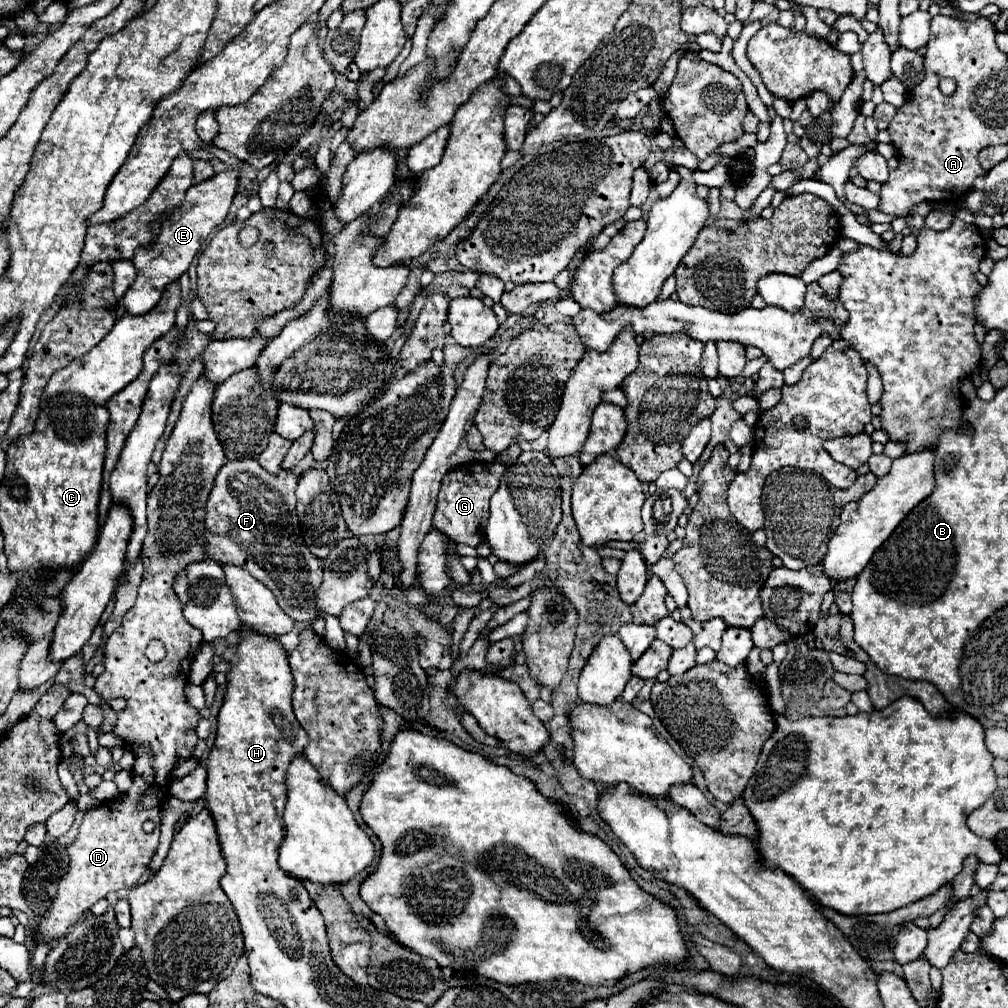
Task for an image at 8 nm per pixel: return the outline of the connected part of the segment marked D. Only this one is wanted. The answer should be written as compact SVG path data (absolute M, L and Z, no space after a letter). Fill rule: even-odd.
M200 376L196 378L196 382L192 384L190 392L186 394L184 402L182 402L182 414L166 442L164 454L162 454L162 462L160 462L160 480L158 484L150 490L148 494L148 534L142 546L142 560L144 560L144 576L142 576L142 584L138 588L138 598L134 602L134 606L124 614L122 624L114 630L114 634L110 634L110 638L106 640L106 654L104 654L104 664L106 670L96 678L96 686L94 690L104 698L104 700L112 700L112 698L124 698L128 702L126 710L122 710L118 714L118 722L114 728L114 734L124 738L124 746L128 750L134 752L136 756L136 764L134 764L134 784L132 788L120 798L120 800L110 800L104 802L92 810L88 810L84 814L84 822L80 826L80 834L76 838L76 842L72 846L66 848L68 856L70 856L70 868L68 874L58 882L58 896L54 898L54 904L50 908L50 912L46 914L44 920L38 922L38 934L42 938L42 942L52 944L52 940L58 940L66 934L66 930L72 928L72 924L90 910L90 906L94 902L98 902L100 898L106 898L108 892L118 892L124 888L132 888L140 876L146 872L156 848L158 848L158 838L160 838L160 812L162 812L162 804L168 798L168 774L174 768L176 758L180 756L182 760L190 758L198 736L194 732L200 714L198 710L194 710L192 706L186 704L184 698L184 688L188 684L188 670L190 664L194 660L194 654L198 652L202 638L200 632L190 626L184 616L182 616L182 606L176 598L176 594L172 592L172 584L174 578L180 570L184 570L188 564L198 562L198 560L206 560L204 556L204 506L208 500L208 494L212 490L214 484L214 476L218 474L218 470L224 466L226 456L224 450L216 438L214 432L214 424L212 424L212 396L216 392L216 384L208 384L208 380L200 380ZM150 640L162 640L166 646L166 658L162 662L150 662L144 654L146 646ZM146 820L152 820L156 824L152 834L146 834L142 830L142 824Z

